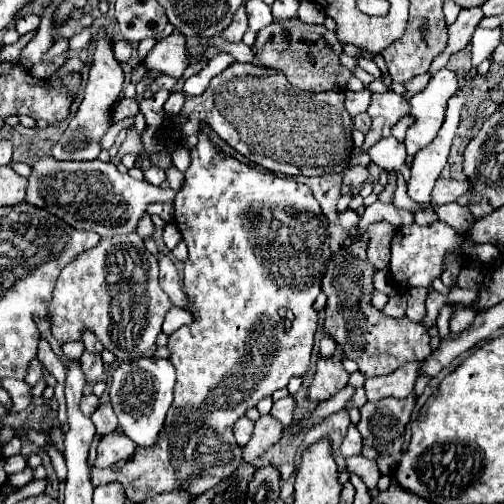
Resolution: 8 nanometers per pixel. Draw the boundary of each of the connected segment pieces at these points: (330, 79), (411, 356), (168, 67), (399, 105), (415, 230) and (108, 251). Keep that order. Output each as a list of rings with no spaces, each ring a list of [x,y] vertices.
[[[298,17],[268,25],[256,35],[256,43],[254,43],[254,53],[262,67],[272,67],[282,71],[288,77],[290,85],[310,93],[344,91],[352,73],[350,69],[340,65],[338,61],[340,51],[342,45],[336,39],[334,31],[328,31],[324,25],[304,23]]]
[[[366,233],[352,235],[348,241],[342,243],[340,251],[332,255],[328,269],[322,277],[322,291],[328,297],[324,333],[342,347],[344,357],[358,363],[358,371],[366,379],[390,375],[404,363],[422,361],[432,353],[430,335],[422,323],[414,323],[408,317],[402,319],[388,317],[372,305],[374,293],[372,279],[376,267],[368,261],[366,255],[368,243],[370,239]]]
[[[174,31],[168,37],[158,39],[146,57],[146,67],[150,71],[160,71],[174,79],[180,79],[184,69],[188,67],[186,37],[182,37],[182,33],[178,33],[178,31]]]
[[[394,91],[372,93],[372,103],[368,107],[368,115],[372,117],[372,127],[366,135],[364,149],[372,147],[382,137],[388,137],[394,121],[402,119],[408,113],[410,113],[410,103],[400,95],[396,95]]]
[[[436,221],[426,227],[412,223],[408,227],[396,229],[396,235],[390,245],[390,249],[392,249],[392,259],[390,259],[392,285],[400,291],[406,291],[410,287],[430,287],[432,279],[440,277],[440,273],[442,273],[444,255],[448,251],[456,251],[460,255],[458,245],[460,245],[460,235],[442,221]]]
[[[134,231],[130,235],[114,237],[112,241],[104,239],[98,243],[98,247],[82,253],[70,265],[66,265],[66,269],[58,277],[58,283],[54,287],[54,299],[50,303],[52,335],[58,339],[58,343],[78,341],[82,329],[92,329],[102,345],[116,355],[116,359],[130,361],[154,349],[156,337],[162,331],[164,315],[170,311],[170,307],[170,299],[158,283],[158,261],[146,251],[144,241]]]

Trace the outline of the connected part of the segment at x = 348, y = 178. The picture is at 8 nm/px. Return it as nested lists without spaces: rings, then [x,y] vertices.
[[[350,167],[350,169],[346,169],[346,173],[344,173],[344,183],[346,185],[350,185],[350,187],[362,187],[364,183],[368,181],[368,169],[366,167]]]

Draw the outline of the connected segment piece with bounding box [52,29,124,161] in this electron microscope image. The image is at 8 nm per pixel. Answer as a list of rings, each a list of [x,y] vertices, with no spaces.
[[[98,29],[96,49],[94,49],[90,71],[88,71],[88,83],[84,89],[84,99],[82,99],[76,115],[72,117],[68,129],[62,133],[60,141],[52,149],[54,159],[60,159],[60,161],[72,161],[72,159],[74,161],[94,161],[98,157],[98,153],[100,153],[98,139],[110,127],[110,107],[112,107],[112,103],[118,101],[120,91],[122,91],[122,83],[124,83],[124,71],[112,53],[112,41],[110,41],[106,29]]]

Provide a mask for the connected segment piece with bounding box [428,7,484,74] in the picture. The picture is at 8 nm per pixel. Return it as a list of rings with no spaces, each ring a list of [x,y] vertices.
[[[480,7],[461,10],[456,23],[448,27],[448,35],[450,35],[450,41],[447,43],[448,46],[433,60],[428,72],[436,73],[436,71],[447,65],[448,58],[452,53],[464,49],[471,42],[472,35],[474,35],[478,23],[483,18],[484,14]]]

